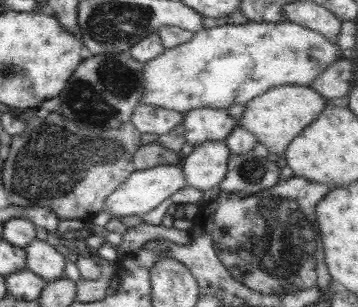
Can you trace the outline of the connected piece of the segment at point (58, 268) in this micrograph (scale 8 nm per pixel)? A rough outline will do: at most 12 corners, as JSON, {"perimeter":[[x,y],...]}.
{"perimeter":[[34,239],[25,270],[44,282],[63,278],[67,258]]}

